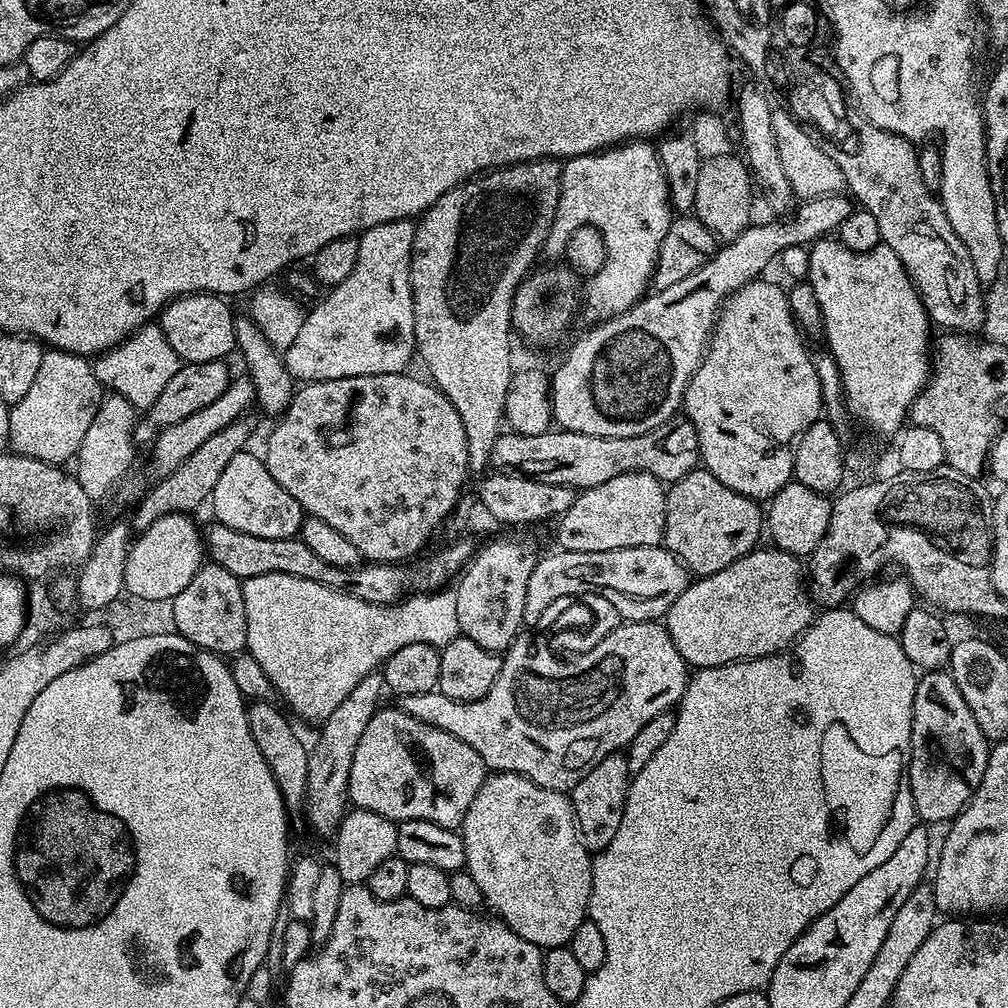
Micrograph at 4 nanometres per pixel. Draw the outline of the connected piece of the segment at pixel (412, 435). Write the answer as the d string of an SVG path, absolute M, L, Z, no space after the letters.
M404 372L398 374L374 374L373 376L355 376L354 378L338 378L337 380L314 380L305 383L303 386L295 389L290 406L284 413L275 421L276 429L268 436L268 445L265 446L264 452L262 451L262 459L266 467L270 470L270 474L274 478L274 482L278 482L278 486L282 486L282 490L286 490L286 494L290 494L290 498L294 498L304 509L308 516L314 518L322 518L322 522L334 526L334 530L338 530L338 534L343 534L350 542L354 542L354 546L358 546L361 557L365 561L375 562L378 564L395 564L397 562L408 562L416 556L428 544L428 539L439 530L444 524L444 519L449 515L450 517L456 511L456 505L461 503L462 496L460 491L464 488L464 483L470 479L468 471L468 447L466 446L466 430L462 426L462 418L458 414L458 410L450 402L450 398L446 398L446 394L441 392L435 384L429 382L427 379L419 380L416 376L408 376Z

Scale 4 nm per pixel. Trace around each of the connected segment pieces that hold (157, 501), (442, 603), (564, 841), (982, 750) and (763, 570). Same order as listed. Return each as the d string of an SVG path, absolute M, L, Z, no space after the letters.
M239 420L226 426L225 429L214 434L209 441L202 442L194 454L190 456L170 476L165 476L156 482L156 486L152 487L145 493L143 499L133 507L132 516L129 515L128 521L135 535L140 535L149 529L160 517L166 517L170 513L183 512L189 513L198 507L204 500L205 502L211 497L215 490L216 482L218 482L222 471L232 460L237 452L243 451L247 447L247 440L250 434L248 426L244 420Z
M262 574L258 578L243 581L243 586L244 601L246 602L246 634L248 635L247 655L254 657L258 666L262 666L266 678L270 678L270 682L276 687L279 699L281 701L284 699L304 720L323 722L332 713L334 706L338 706L338 702L342 702L342 698L346 698L346 694L350 694L350 690L354 690L354 686L358 686L358 682L362 682L362 678L366 678L366 674L377 671L384 661L394 654L394 650L398 650L407 644L413 644L413 642L422 642L441 649L445 644L449 644L455 636L460 635L458 602L456 601L455 591L452 590L412 594L403 602L385 606L374 602L362 602L362 598L354 598L350 594L339 592L330 586L322 586L318 582L310 582L306 578L294 578L290 574Z
M493 771L485 775L458 831L466 846L464 868L478 882L483 903L492 907L491 911L514 930L514 934L526 938L526 942L534 942L534 946L542 950L568 945L574 938L574 930L582 926L588 914L593 862L590 849L584 845L576 826L571 799L553 788L538 786L525 776Z
M951 671L924 672L917 679L910 746L908 785L917 817L928 824L943 825L955 820L972 801L982 782L982 774L986 774L990 741L982 734L970 706L966 706L966 698L962 698L962 690L958 690L958 682Z
M757 546L753 548L751 552L747 552L742 558L738 558L738 562L730 562L730 566L726 566L714 574L693 579L689 583L688 589L682 594L678 594L678 598L669 606L666 613L668 633L674 642L674 646L678 646L678 654L682 654L684 661L693 669L726 666L727 664L736 664L739 660L756 660L759 656L772 656L776 652L783 652L789 646L795 644L800 639L801 634L807 630L808 625L812 623L814 619L814 611L812 612L814 601L809 589L806 587L806 572L801 561L797 557L791 556L789 552L783 552L778 547L764 547Z

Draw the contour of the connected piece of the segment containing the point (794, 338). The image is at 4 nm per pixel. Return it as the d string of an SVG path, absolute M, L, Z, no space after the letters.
M757 278L750 281L749 284L742 286L737 292L733 292L724 301L717 315L704 358L686 386L682 405L683 415L688 417L689 422L694 426L694 430L698 434L700 458L706 471L714 474L714 478L718 478L718 482L722 482L722 486L730 486L730 490L734 490L743 496L749 496L751 500L757 502L771 500L774 494L778 494L778 490L782 490L782 486L786 486L793 479L793 441L799 438L815 420L821 419L822 405L824 403L824 395L818 386L818 374L814 370L814 362L812 361L813 353L808 352L807 346L804 345L803 338L805 339L805 337L802 335L800 325L796 323L796 319L792 316L788 293L783 287L780 289L778 285L771 284L770 281L764 279L768 278Z

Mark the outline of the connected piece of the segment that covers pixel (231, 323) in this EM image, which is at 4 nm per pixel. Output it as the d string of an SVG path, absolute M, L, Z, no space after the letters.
M192 293L173 300L161 312L158 323L170 346L181 361L201 364L206 361L224 360L236 348L236 319L223 297L212 293Z

